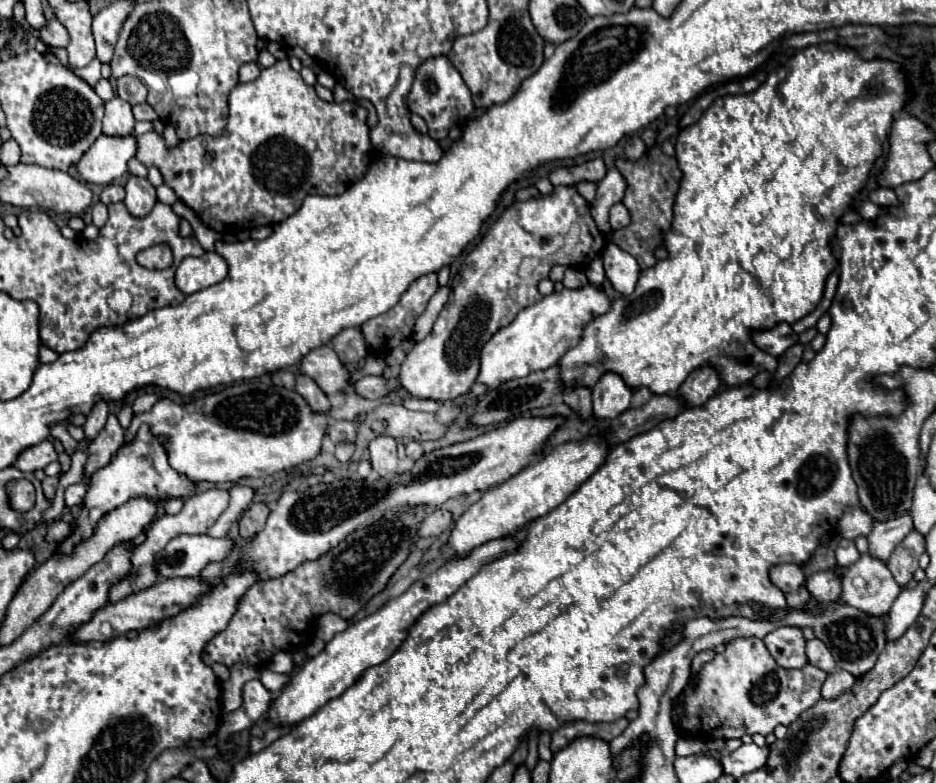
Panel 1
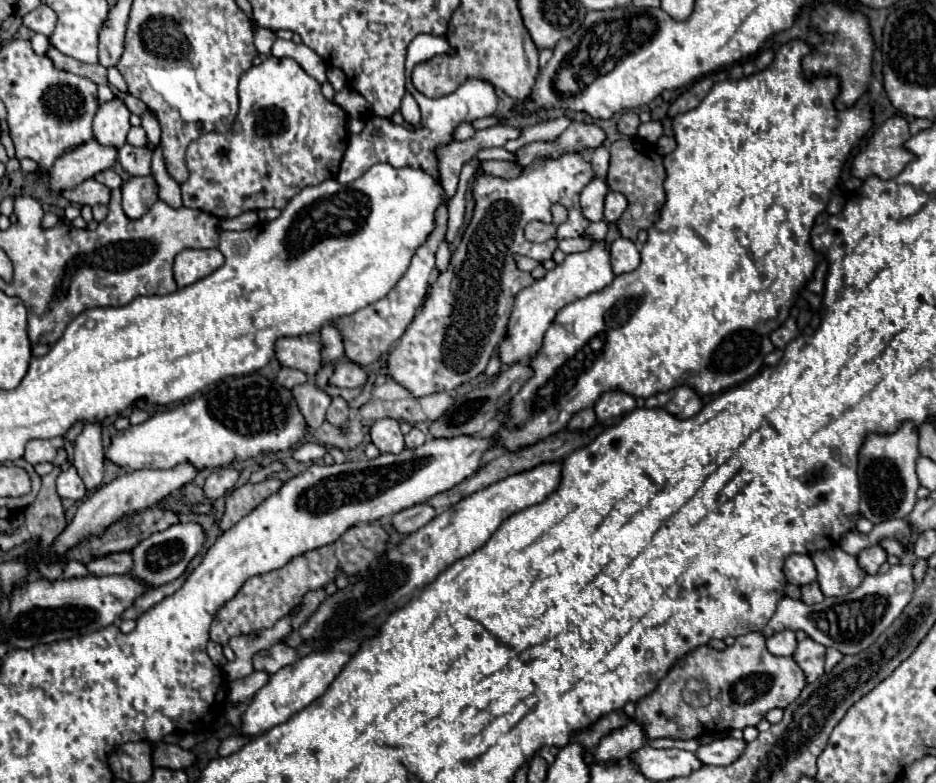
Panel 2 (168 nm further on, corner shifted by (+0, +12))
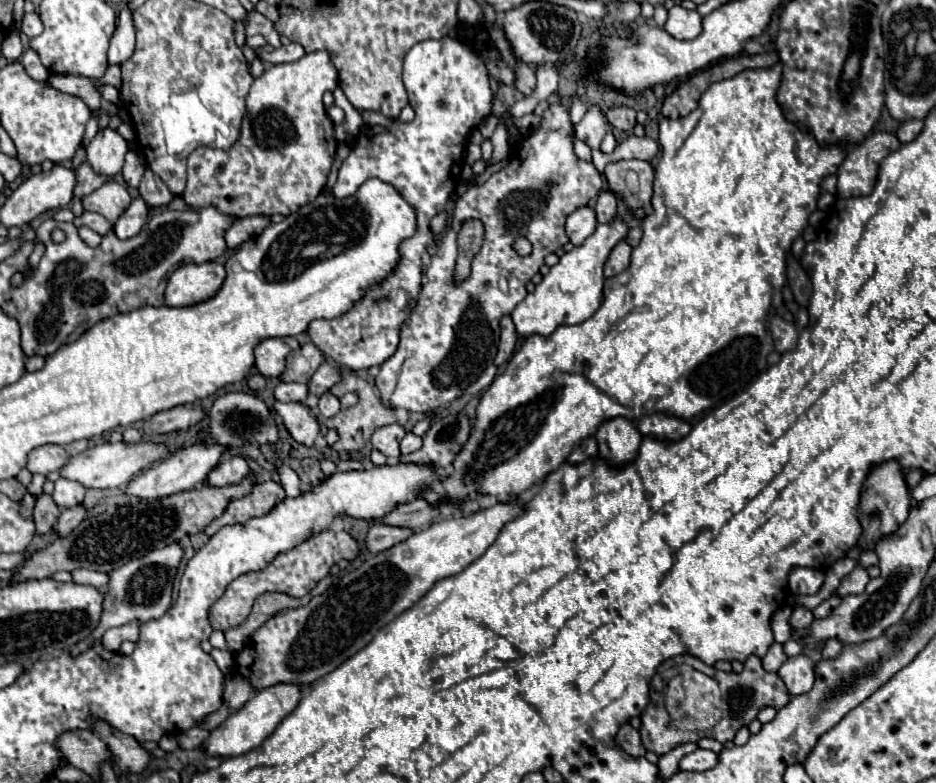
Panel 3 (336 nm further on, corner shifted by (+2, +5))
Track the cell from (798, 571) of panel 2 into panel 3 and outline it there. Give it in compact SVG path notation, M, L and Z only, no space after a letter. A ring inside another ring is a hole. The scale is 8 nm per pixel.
M798 567L790 573L790 591L794 595L814 595L824 583L824 571Z

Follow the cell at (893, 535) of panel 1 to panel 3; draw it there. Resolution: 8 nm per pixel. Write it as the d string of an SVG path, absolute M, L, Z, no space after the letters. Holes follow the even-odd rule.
M856 567L850 575L846 575L842 581L840 581L840 587L836 589L836 595L838 597L846 597L846 595L856 595L856 593L862 593L868 585L870 577L866 573L864 567Z

